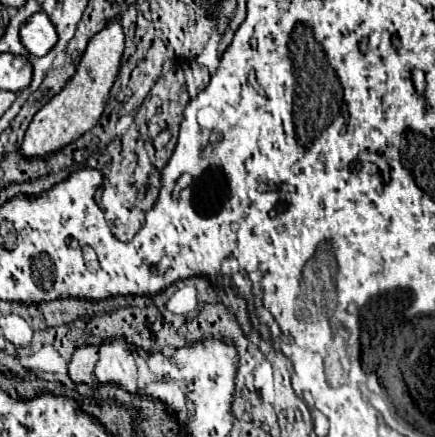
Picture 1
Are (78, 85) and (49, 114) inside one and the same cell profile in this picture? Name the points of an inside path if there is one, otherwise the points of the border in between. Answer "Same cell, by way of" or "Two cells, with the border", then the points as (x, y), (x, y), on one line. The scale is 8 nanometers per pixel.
Same cell, by way of (50, 111)

